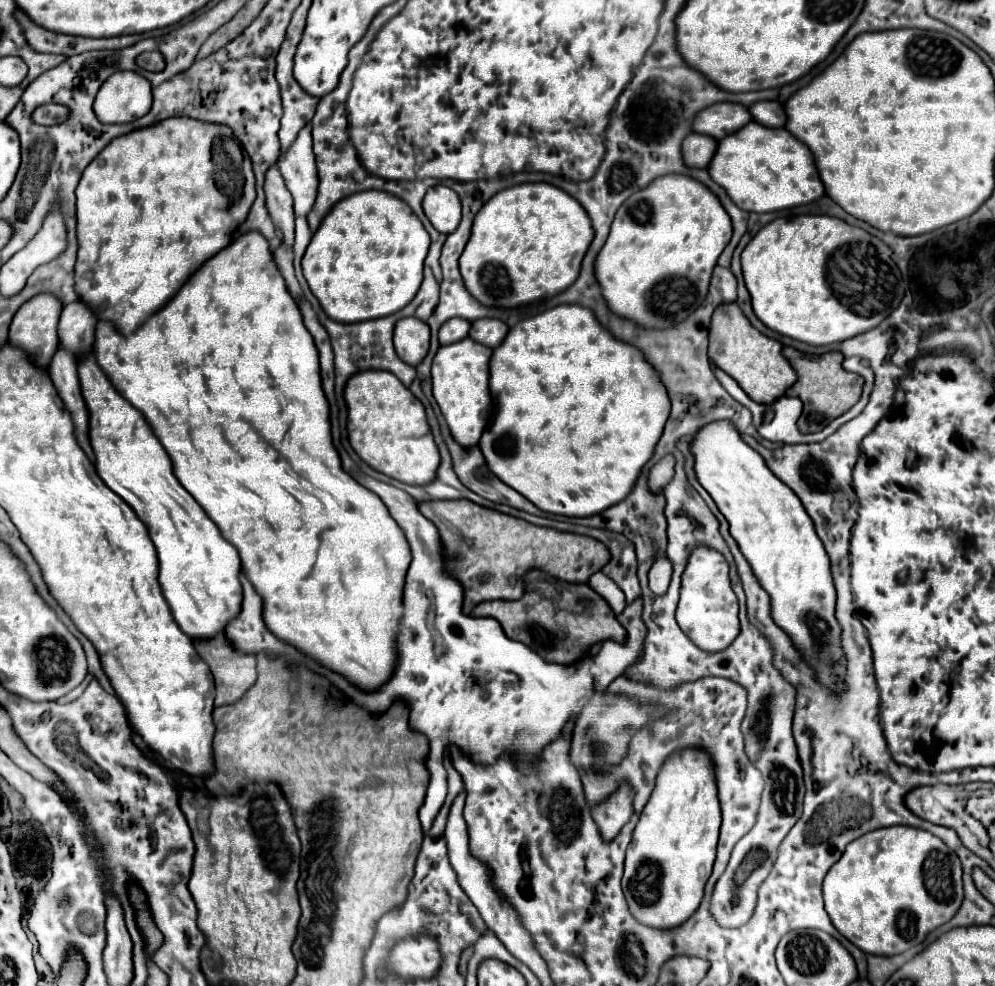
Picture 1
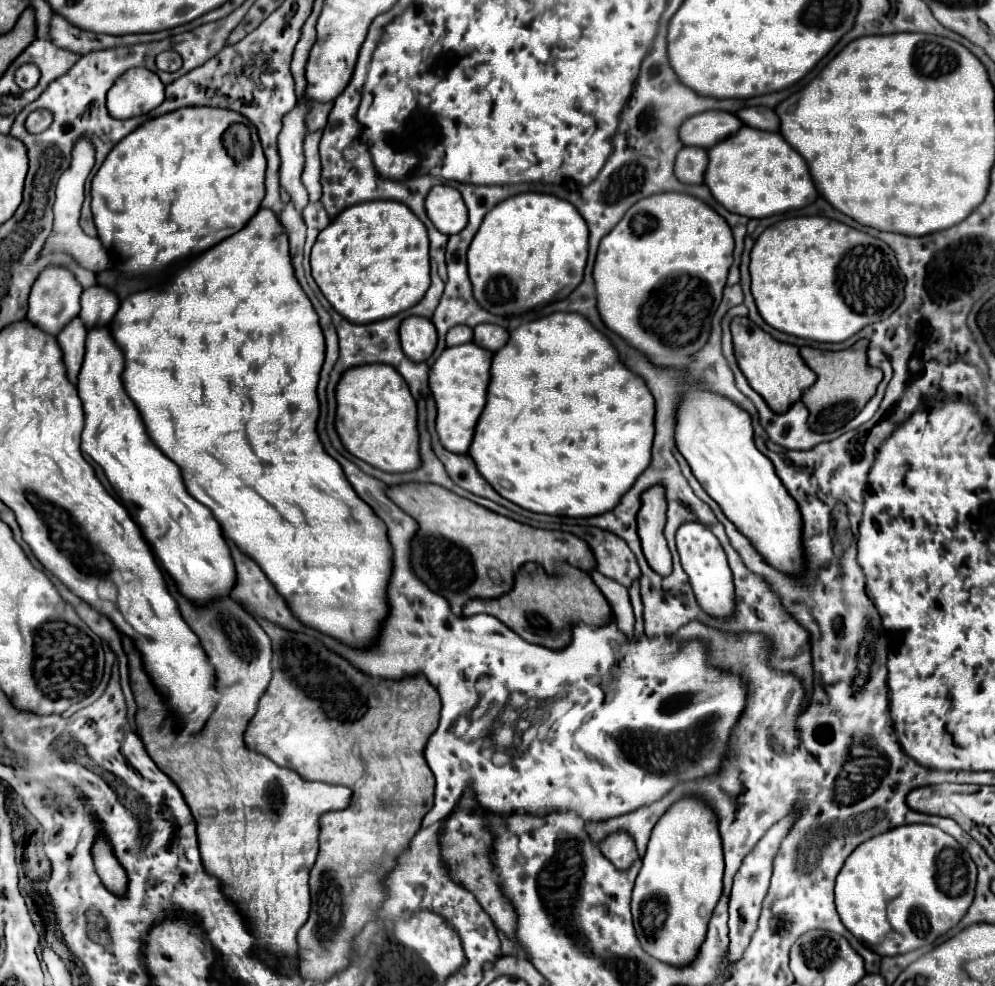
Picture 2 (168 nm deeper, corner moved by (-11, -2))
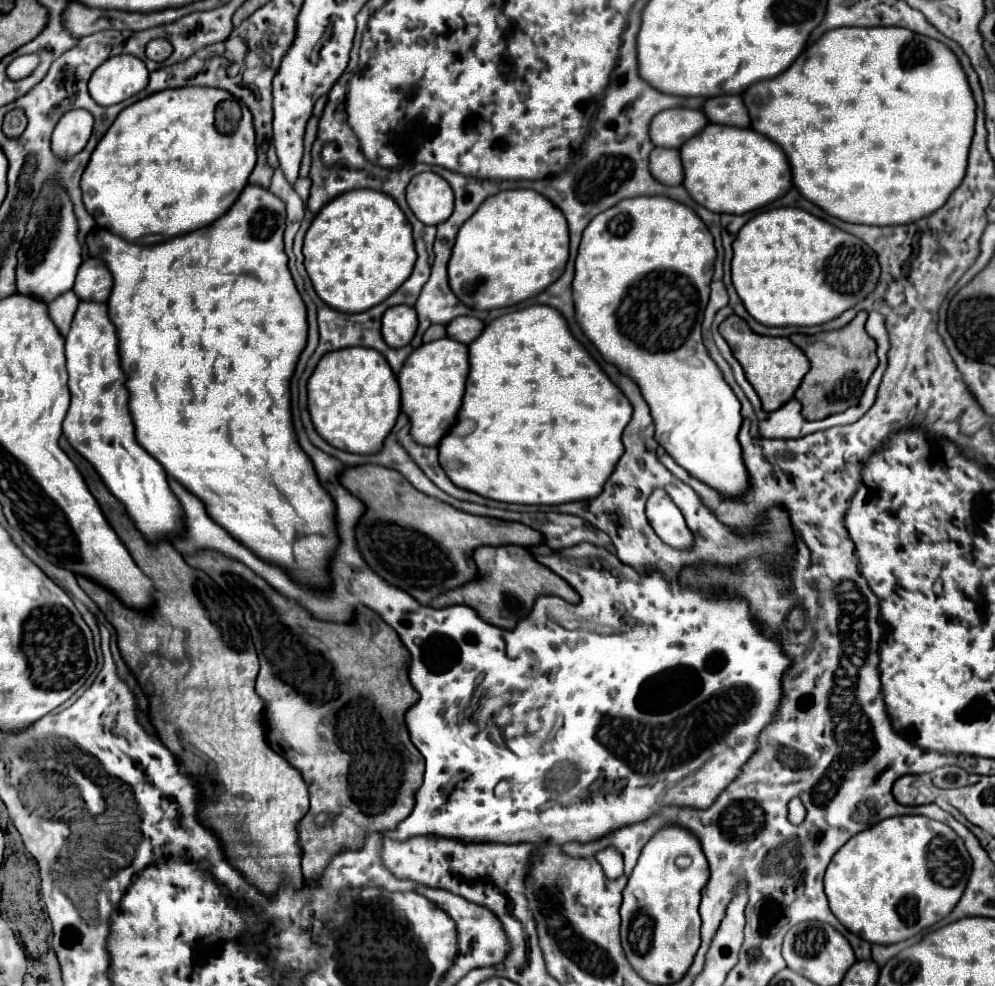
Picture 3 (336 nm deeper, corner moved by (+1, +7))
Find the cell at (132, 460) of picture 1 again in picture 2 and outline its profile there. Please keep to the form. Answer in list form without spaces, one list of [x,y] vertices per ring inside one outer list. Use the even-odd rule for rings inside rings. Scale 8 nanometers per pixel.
[[[106,326],[90,328],[84,362],[78,374],[78,394],[84,406],[80,450],[102,466],[116,496],[128,508],[162,568],[174,578],[178,590],[186,598],[204,604],[218,596],[230,596],[236,570],[220,524],[204,504],[186,492],[180,468],[148,438],[140,412],[124,392],[122,370],[124,354],[116,346],[110,330]]]

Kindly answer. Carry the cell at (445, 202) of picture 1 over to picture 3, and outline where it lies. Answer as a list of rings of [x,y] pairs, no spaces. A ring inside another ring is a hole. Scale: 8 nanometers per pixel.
[[[420,173],[412,177],[406,197],[414,215],[426,225],[438,225],[454,211],[454,193],[436,173]]]

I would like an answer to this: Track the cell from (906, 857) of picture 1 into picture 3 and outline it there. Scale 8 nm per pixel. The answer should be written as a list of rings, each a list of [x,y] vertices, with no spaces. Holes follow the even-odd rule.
[[[902,815],[902,817],[890,817],[890,819],[884,819],[880,823],[876,823],[874,827],[858,833],[856,837],[852,837],[830,861],[828,869],[826,869],[826,875],[824,875],[824,891],[826,891],[826,897],[828,897],[828,903],[830,903],[830,909],[832,913],[836,915],[836,919],[846,927],[850,929],[852,933],[856,933],[858,937],[864,937],[866,941],[870,943],[880,943],[880,945],[892,945],[892,943],[898,943],[898,941],[904,941],[904,939],[910,939],[914,935],[918,935],[922,929],[926,927],[932,927],[936,925],[938,921],[942,921],[954,907],[956,903],[960,901],[962,893],[964,893],[964,887],[966,887],[966,881],[970,877],[970,867],[972,867],[972,859],[964,847],[964,841],[946,825],[946,823],[940,823],[940,821],[934,821],[934,819],[928,819],[928,817],[922,817],[922,815]]]

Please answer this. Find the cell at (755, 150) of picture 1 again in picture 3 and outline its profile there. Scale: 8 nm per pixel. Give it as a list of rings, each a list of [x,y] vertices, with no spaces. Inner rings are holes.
[[[710,123],[682,145],[680,157],[684,165],[684,187],[696,203],[714,213],[742,215],[756,211],[792,189],[792,171],[786,153],[754,129]]]

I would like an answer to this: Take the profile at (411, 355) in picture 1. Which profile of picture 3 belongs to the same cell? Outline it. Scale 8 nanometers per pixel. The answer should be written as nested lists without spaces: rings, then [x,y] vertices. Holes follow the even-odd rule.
[[[396,305],[386,309],[382,317],[382,337],[390,347],[406,347],[416,335],[416,311],[410,305]]]

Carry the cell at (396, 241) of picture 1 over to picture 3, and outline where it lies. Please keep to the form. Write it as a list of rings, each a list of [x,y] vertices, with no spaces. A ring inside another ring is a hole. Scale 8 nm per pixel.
[[[354,189],[332,199],[324,209],[314,217],[310,229],[304,237],[304,267],[310,275],[310,281],[318,297],[344,313],[362,313],[386,297],[390,297],[410,275],[416,263],[412,225],[398,207],[398,203],[382,191]]]

